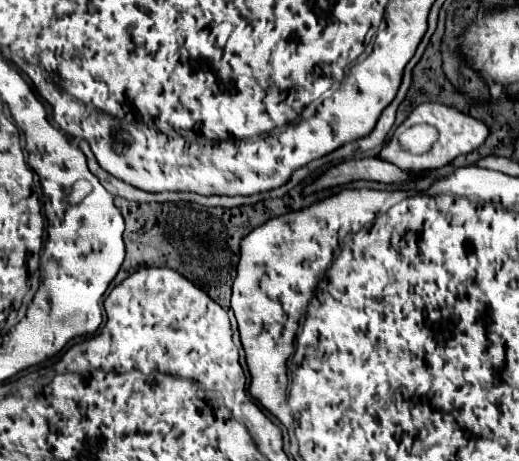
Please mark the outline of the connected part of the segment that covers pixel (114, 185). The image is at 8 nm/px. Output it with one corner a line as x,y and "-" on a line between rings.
85,140
79,142
79,148
81,148
81,152
87,156
89,170
91,170
91,172
99,178
99,182
109,190
109,194
113,194
113,196
121,196
121,198
125,198
125,200
133,200
133,202
169,202
167,192
159,192
159,194
143,192
143,190
139,190
139,188
133,188
133,186
129,186
129,184
117,180
117,178
111,176
109,172
105,172
105,170
97,164
97,160
95,160
93,152
89,150
89,144
87,144

